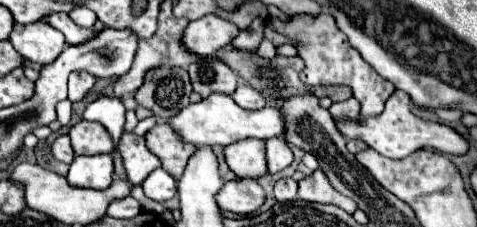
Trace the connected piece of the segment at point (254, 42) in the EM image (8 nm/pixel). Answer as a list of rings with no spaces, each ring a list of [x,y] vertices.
[[[254,20],[250,30],[244,30],[244,32],[238,34],[238,38],[234,38],[232,46],[236,50],[240,50],[240,52],[256,52],[260,42],[262,42],[262,38],[264,38],[262,32],[264,32],[264,22]]]

